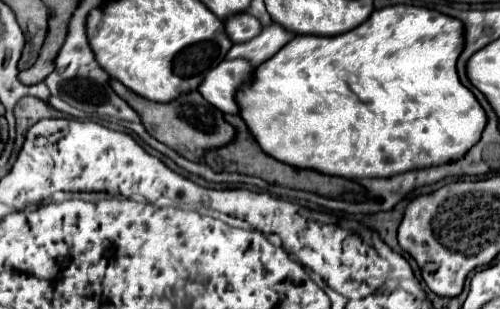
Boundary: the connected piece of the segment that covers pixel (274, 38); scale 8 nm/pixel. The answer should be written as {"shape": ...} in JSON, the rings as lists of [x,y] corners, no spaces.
{"shape":[[[277,23],[263,27],[261,33],[245,43],[235,43],[229,53],[225,55],[225,59],[247,59],[253,65],[263,63],[265,59],[273,57],[293,35],[287,33],[283,27],[279,27]]]}

